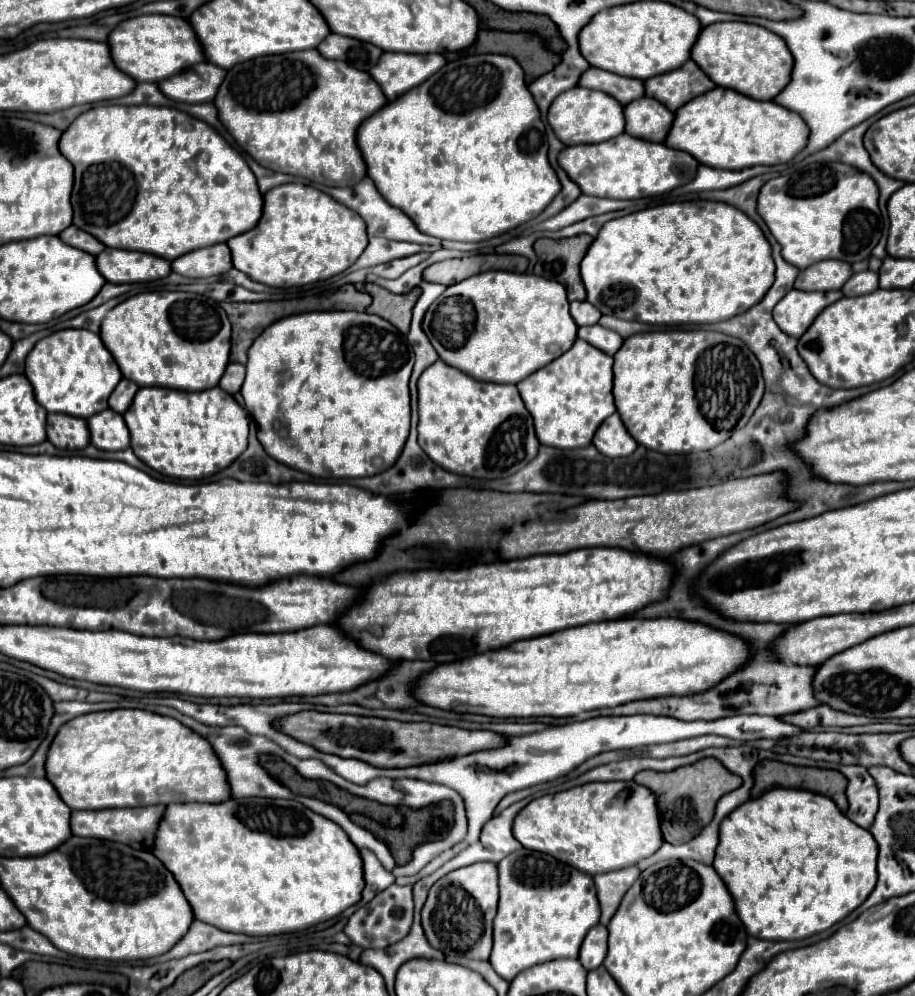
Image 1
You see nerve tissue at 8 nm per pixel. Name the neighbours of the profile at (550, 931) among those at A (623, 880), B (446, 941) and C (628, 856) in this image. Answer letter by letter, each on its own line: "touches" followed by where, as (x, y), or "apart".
A: touches (597, 898)
B: touches (496, 912)
C: touches (559, 860)

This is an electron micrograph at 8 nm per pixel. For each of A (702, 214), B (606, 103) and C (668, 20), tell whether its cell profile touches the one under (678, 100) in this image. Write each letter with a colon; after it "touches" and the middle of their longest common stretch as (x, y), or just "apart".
A: apart
B: apart
C: touches (668, 70)

